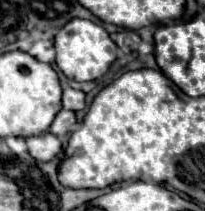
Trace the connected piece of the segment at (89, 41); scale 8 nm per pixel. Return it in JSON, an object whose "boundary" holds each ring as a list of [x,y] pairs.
{"boundary":[[[73,18],[69,20],[57,34],[55,34],[55,50],[57,50],[57,66],[59,70],[67,76],[73,78],[77,82],[85,82],[85,80],[95,80],[99,76],[103,76],[111,62],[117,58],[117,46],[115,42],[109,38],[107,30],[101,24],[95,24],[91,20],[83,20],[83,18]]]}

